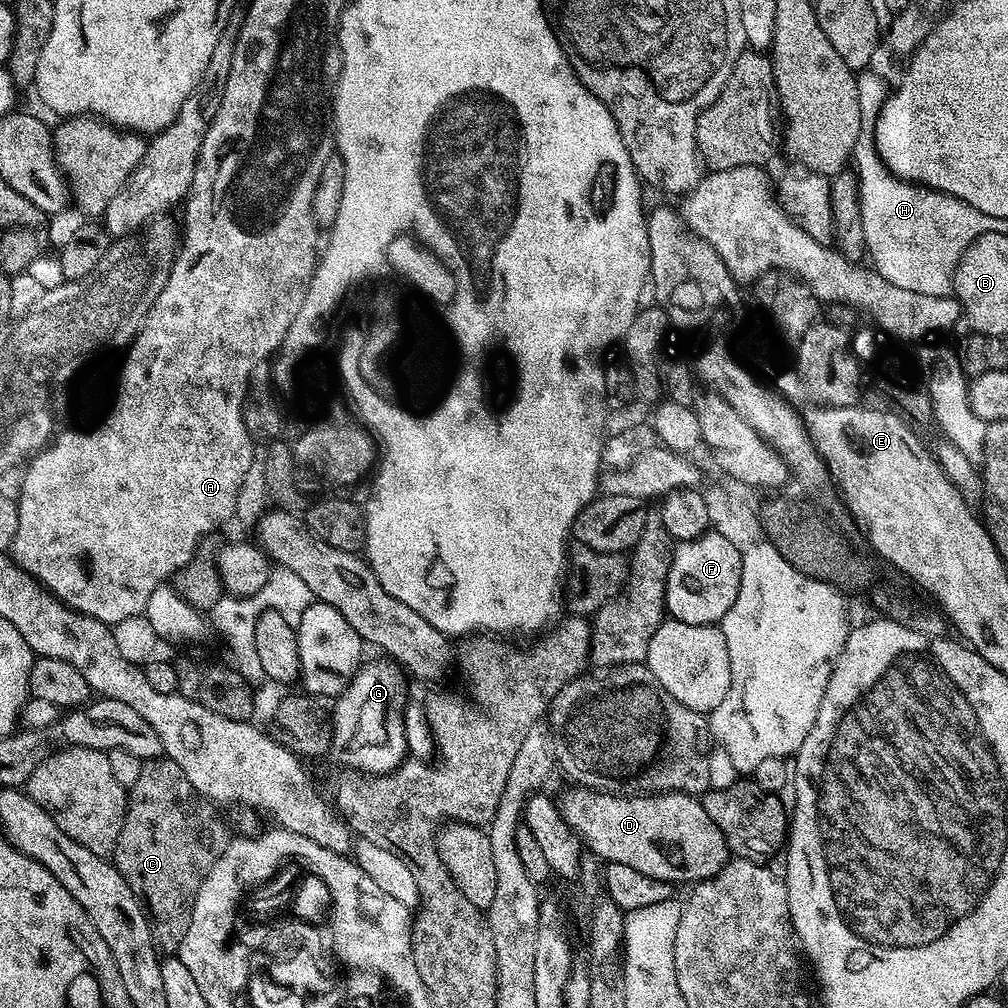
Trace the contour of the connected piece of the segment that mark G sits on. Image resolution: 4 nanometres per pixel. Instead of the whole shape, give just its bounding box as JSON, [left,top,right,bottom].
[330,658,409,776]

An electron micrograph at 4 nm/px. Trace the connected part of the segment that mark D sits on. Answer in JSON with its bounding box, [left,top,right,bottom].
[558,786,730,886]

